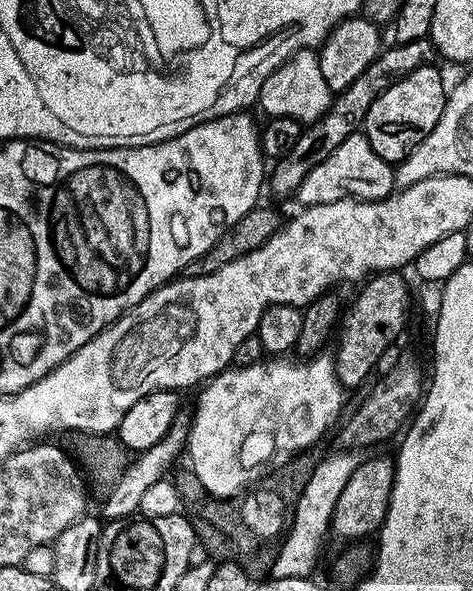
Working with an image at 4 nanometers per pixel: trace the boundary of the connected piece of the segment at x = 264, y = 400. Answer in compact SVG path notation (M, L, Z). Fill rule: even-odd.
M320 353L297 363L290 363L287 359L271 357L267 359L268 363L232 366L220 371L202 388L204 391L199 395L199 404L193 410L185 455L191 458L190 470L215 498L231 501L234 495L241 494L258 477L259 467L267 467L270 463L287 463L296 455L311 449L331 426L336 426L335 418L343 407L345 388L335 375L334 358L330 354Z

